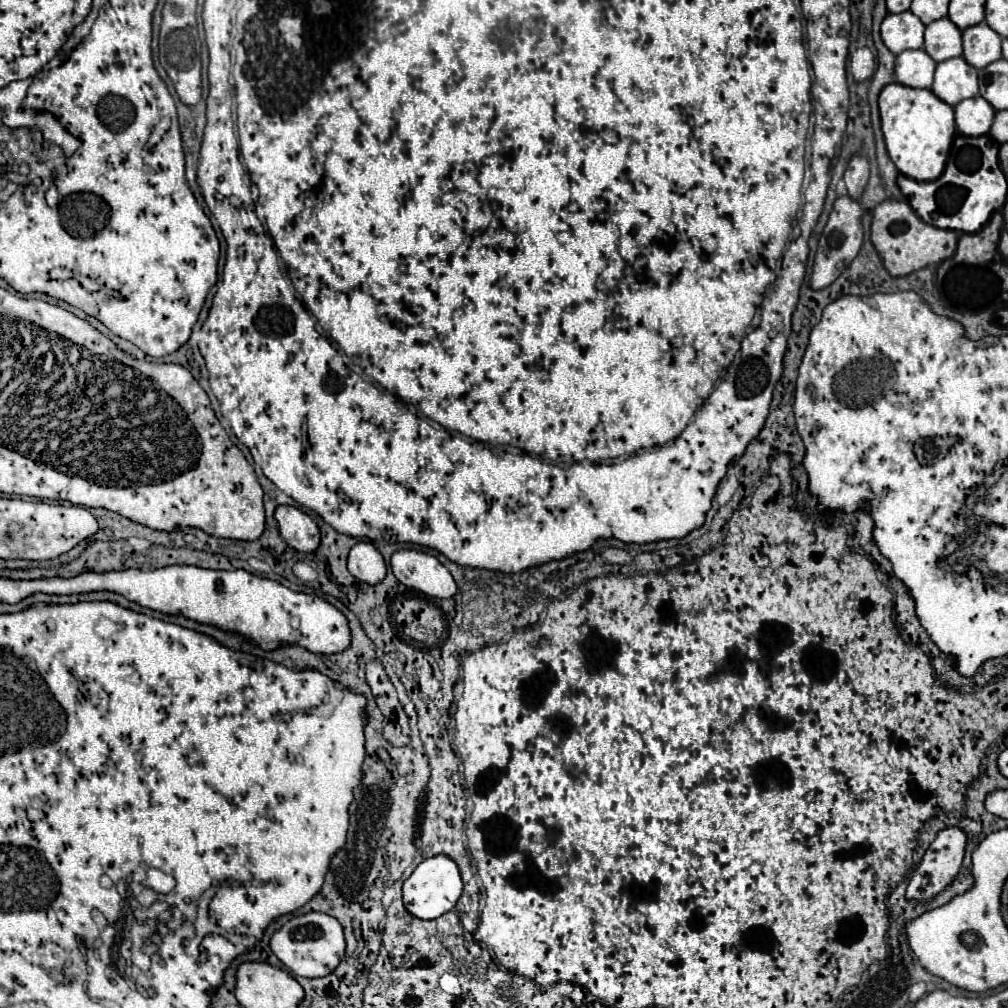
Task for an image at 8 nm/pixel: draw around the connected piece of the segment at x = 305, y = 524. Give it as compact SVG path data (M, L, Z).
M280 505L274 513L282 539L296 551L314 553L320 547L320 529L310 515L298 507Z

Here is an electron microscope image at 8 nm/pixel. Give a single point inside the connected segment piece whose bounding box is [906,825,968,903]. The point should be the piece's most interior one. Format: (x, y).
(943, 859)

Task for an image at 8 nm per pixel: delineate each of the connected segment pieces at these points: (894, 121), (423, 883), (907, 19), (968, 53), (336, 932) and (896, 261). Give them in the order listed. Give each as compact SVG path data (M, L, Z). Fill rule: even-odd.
M890 83L878 97L886 149L898 171L914 181L936 181L946 165L954 141L954 111L928 89Z
M436 855L424 859L414 873L404 881L404 907L412 917L418 919L438 919L448 913L462 893L462 879L456 863L446 855Z
M904 11L898 15L886 15L880 27L884 45L894 53L900 55L908 49L920 49L922 47L922 35L924 35L924 23L912 15L912 11Z
M978 23L974 27L964 29L962 41L964 41L962 57L966 59L968 65L972 65L976 69L982 69L1002 57L1002 53L1000 53L1002 37L998 33L994 33L986 23Z
M306 913L292 917L270 937L270 949L282 961L286 969L300 977L324 977L336 969L344 955L344 933L342 925L326 913Z
M884 201L872 213L872 227L870 227L870 241L876 247L886 271L892 277L906 277L922 267L936 265L956 251L958 233L950 229L936 229L924 223L906 201Z

